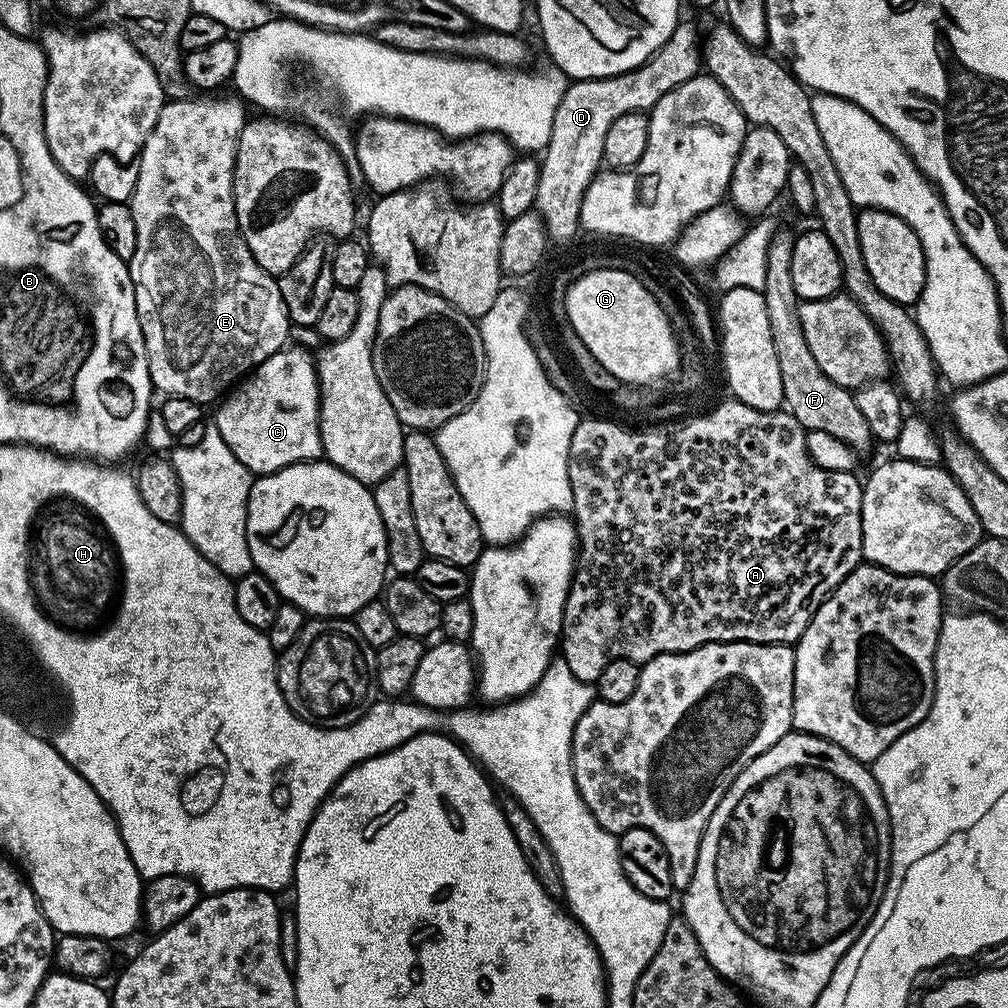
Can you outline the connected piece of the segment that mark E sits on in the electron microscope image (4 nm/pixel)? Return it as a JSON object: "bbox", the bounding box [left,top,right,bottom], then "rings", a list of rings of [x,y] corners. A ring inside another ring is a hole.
{"bbox":[127,94,290,406],"rings":[[[208,94],[205,95],[208,96],[205,100],[189,98],[168,100],[165,103],[164,109],[158,114],[158,122],[152,127],[150,134],[139,149],[139,152],[141,151],[140,164],[138,163],[138,167],[135,169],[137,185],[134,186],[130,199],[130,207],[134,214],[134,230],[138,230],[138,246],[134,250],[131,260],[127,261],[127,265],[134,286],[138,322],[142,326],[142,338],[146,342],[152,387],[157,393],[164,392],[165,397],[190,398],[201,406],[208,406],[208,403],[211,405],[213,402],[219,401],[237,381],[247,376],[262,362],[266,362],[266,358],[270,358],[275,352],[285,347],[289,343],[288,328],[290,329],[286,302],[282,302],[277,277],[271,276],[266,270],[262,270],[262,266],[258,266],[254,254],[250,254],[250,246],[246,246],[235,214],[235,158],[239,135],[242,134],[246,123],[246,115],[244,116],[246,104],[244,100],[235,95],[232,95],[233,97],[220,95],[224,94]]]}

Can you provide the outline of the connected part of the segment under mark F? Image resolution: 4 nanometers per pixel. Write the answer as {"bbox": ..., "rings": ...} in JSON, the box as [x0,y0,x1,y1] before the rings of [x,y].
{"bbox":[762,231,874,454],"rings":[[[777,231],[768,247],[766,282],[762,289],[766,302],[766,318],[770,318],[770,338],[774,338],[774,354],[778,354],[778,374],[782,374],[783,407],[808,432],[823,430],[825,434],[834,434],[834,438],[849,444],[853,452],[863,454],[874,444],[874,437],[870,426],[866,426],[866,418],[862,418],[862,410],[858,410],[855,395],[849,389],[838,386],[838,382],[826,378],[826,374],[822,374],[822,366],[818,366],[810,345],[806,343],[806,334],[802,334],[802,301],[794,290],[794,274],[790,274],[793,254],[793,237]]]}

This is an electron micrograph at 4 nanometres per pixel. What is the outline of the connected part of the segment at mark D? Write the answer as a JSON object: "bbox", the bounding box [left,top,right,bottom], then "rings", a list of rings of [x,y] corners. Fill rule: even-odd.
{"bbox":[535,22,701,245],"rings":[[[681,22],[667,42],[633,72],[569,83],[562,102],[558,102],[558,114],[554,114],[552,137],[542,153],[536,191],[535,211],[544,219],[553,245],[568,244],[575,238],[576,232],[581,231],[582,198],[604,164],[602,146],[606,143],[606,130],[610,130],[614,118],[627,112],[651,110],[670,90],[697,76],[701,68],[701,29]]]}

